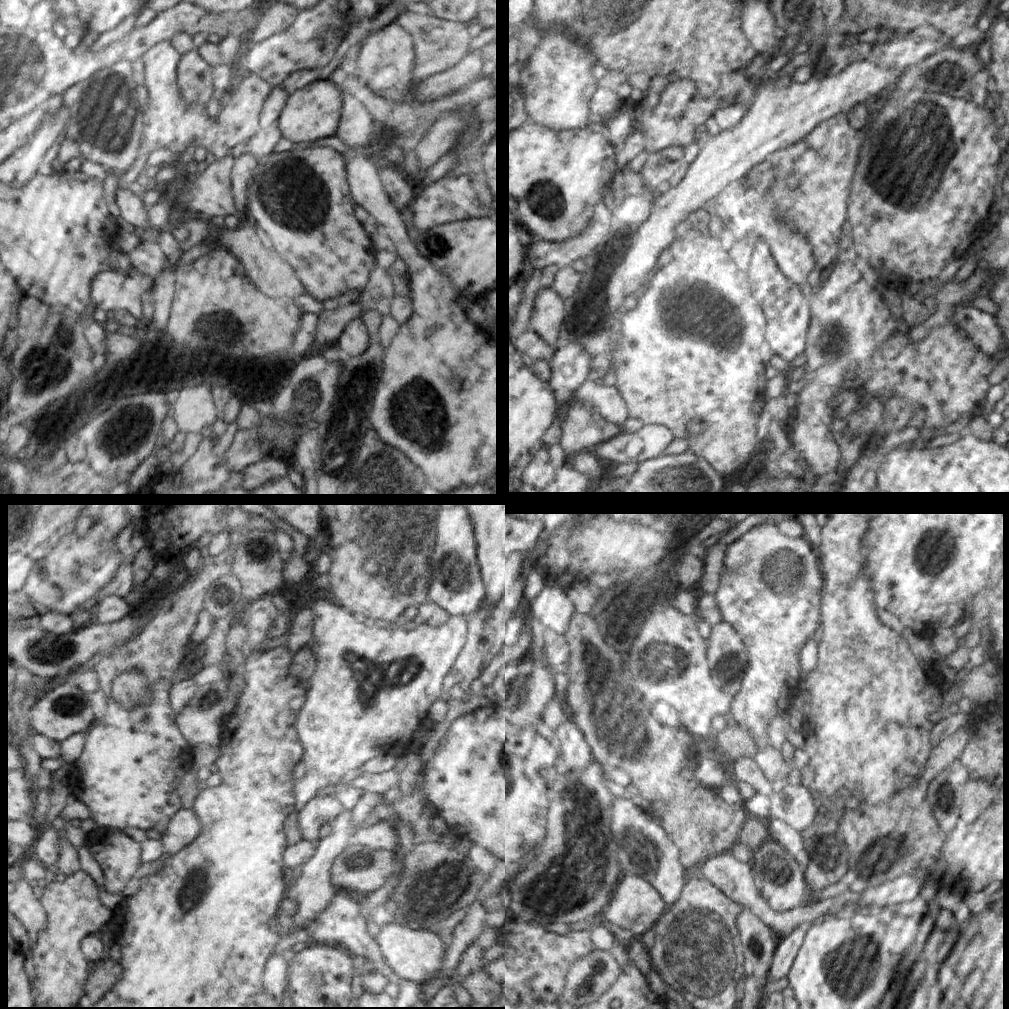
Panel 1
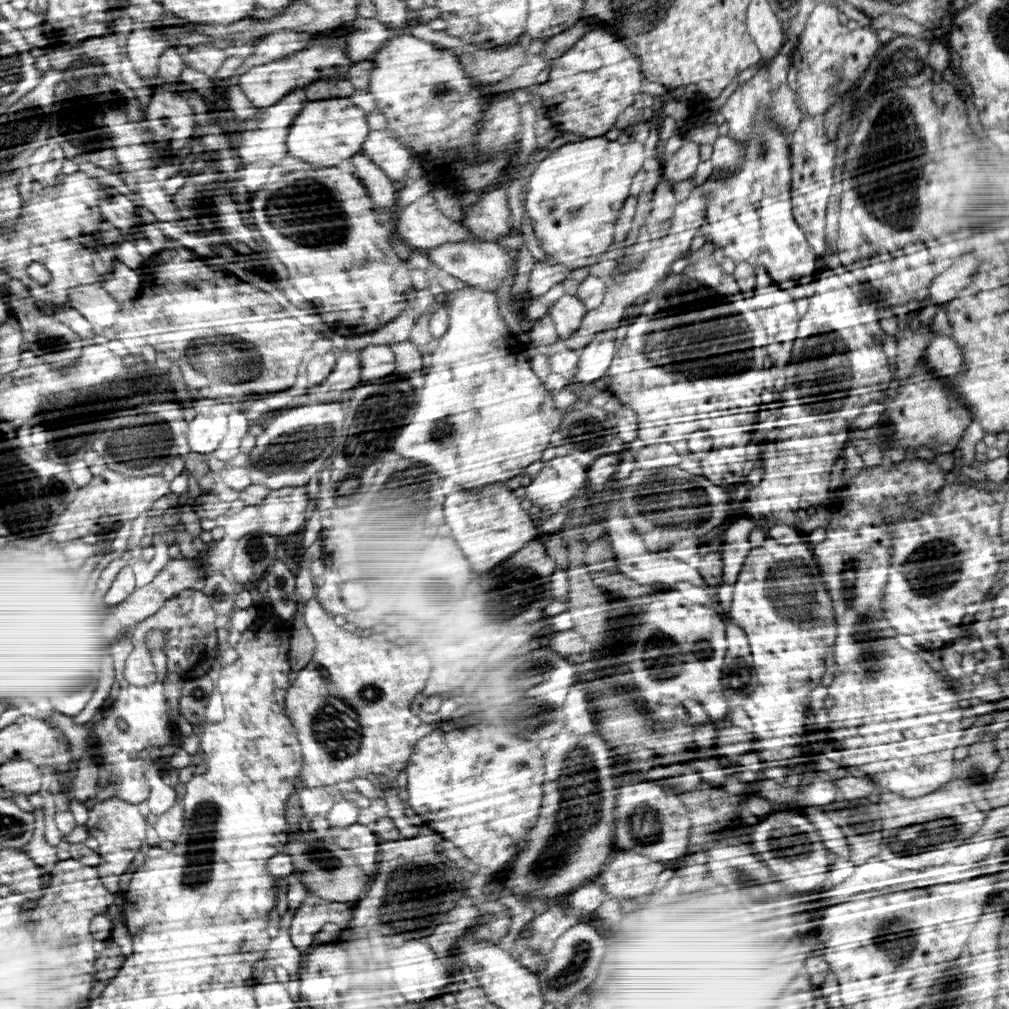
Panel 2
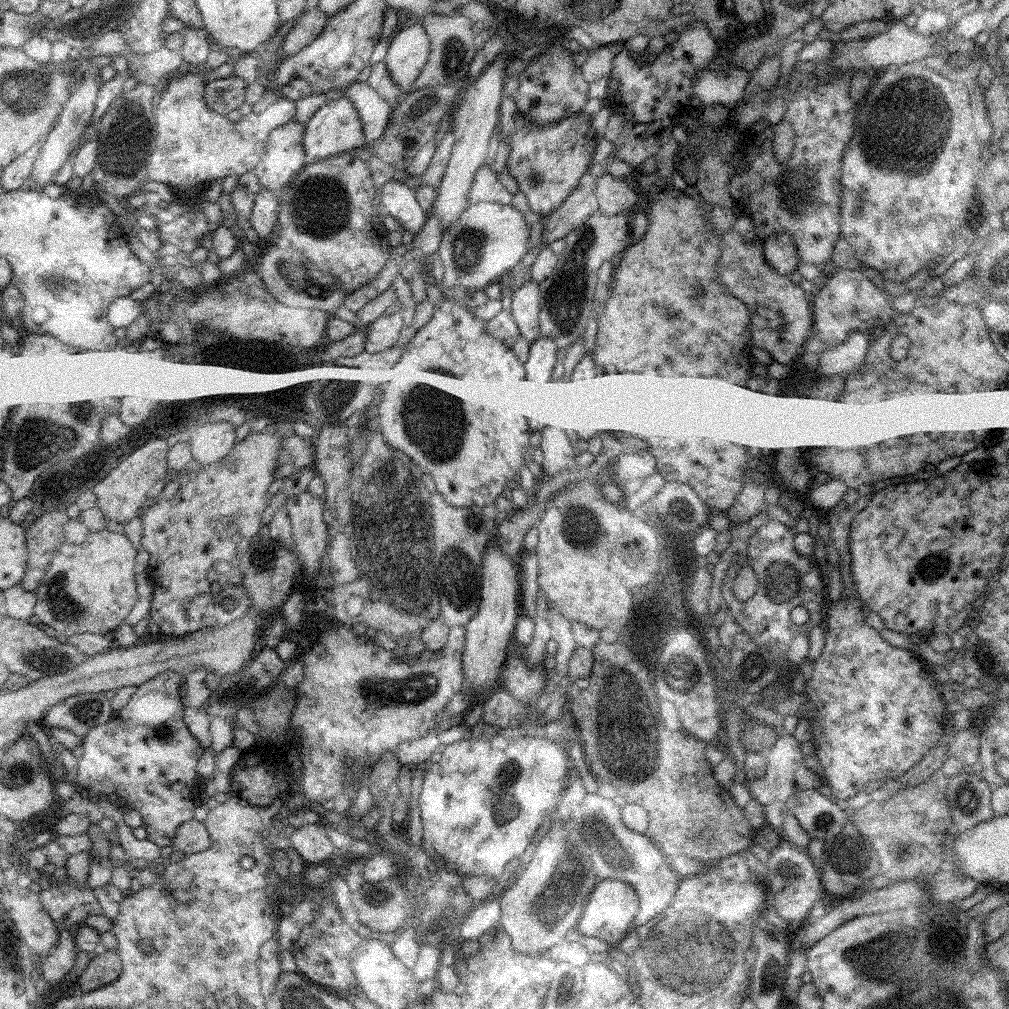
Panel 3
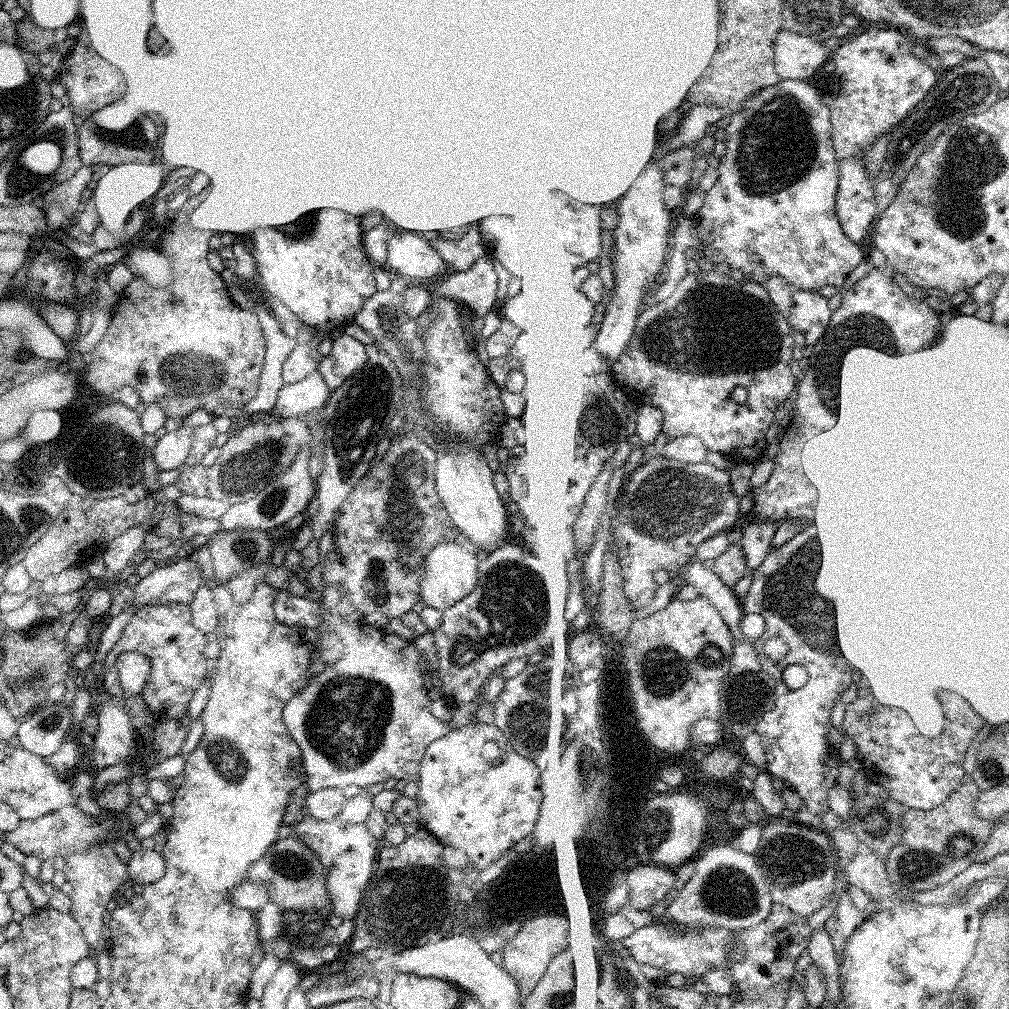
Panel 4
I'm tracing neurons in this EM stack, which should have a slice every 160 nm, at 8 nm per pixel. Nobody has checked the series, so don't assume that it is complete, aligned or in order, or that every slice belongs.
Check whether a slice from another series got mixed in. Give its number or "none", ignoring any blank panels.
none

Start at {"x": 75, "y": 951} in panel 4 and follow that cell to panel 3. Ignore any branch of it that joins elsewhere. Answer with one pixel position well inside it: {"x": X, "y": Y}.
{"x": 68, "y": 905}

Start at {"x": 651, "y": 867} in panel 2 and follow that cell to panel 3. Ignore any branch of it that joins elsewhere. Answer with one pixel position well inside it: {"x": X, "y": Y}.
{"x": 612, "y": 909}

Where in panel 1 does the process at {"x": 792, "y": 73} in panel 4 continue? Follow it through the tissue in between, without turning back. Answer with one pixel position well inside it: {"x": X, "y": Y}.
{"x": 759, "y": 25}

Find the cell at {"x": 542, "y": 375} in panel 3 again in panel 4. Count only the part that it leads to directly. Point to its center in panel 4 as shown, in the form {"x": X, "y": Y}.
{"x": 640, "y": 240}

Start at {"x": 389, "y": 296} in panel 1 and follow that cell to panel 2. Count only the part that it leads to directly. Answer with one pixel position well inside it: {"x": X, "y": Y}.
{"x": 396, "y": 332}

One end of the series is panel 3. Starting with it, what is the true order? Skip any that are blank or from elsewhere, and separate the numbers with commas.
3, 1, 2, 4

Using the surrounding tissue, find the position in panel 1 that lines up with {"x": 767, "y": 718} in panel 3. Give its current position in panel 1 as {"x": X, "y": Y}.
{"x": 753, "y": 708}

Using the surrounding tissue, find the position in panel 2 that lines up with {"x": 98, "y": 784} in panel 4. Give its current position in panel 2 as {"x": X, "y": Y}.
{"x": 124, "y": 751}

